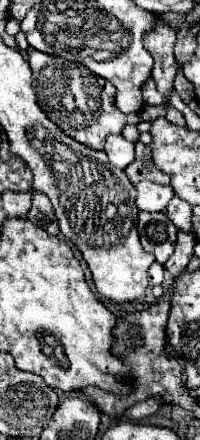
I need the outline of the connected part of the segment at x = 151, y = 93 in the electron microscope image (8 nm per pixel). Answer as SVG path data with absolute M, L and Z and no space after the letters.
M149 79L145 85L143 85L143 99L147 105L165 105L167 99L163 99L163 95L157 91L153 79Z

